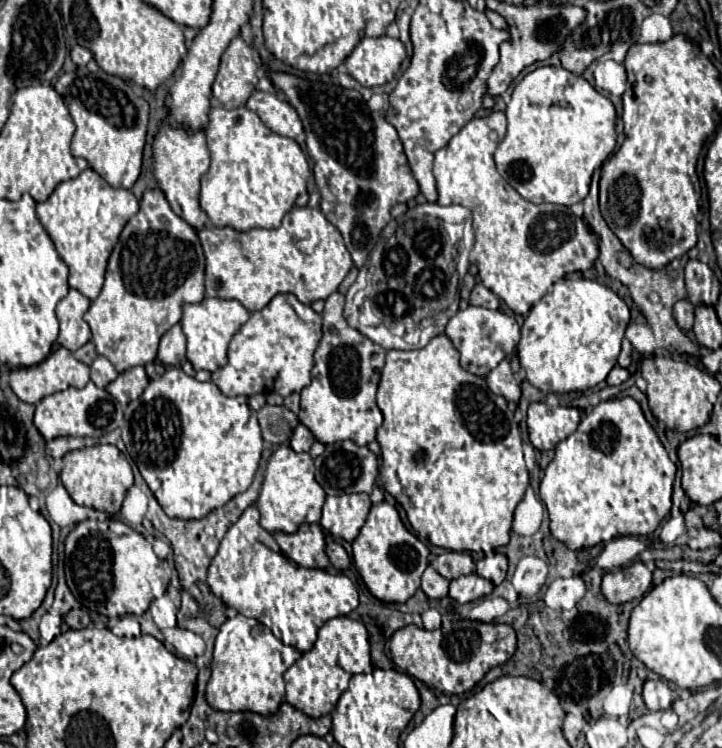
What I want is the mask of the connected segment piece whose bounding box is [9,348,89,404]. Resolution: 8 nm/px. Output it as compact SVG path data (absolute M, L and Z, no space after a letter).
M57 348L41 364L35 364L35 366L29 366L29 368L17 368L9 376L11 390L27 404L37 404L45 396L61 392L61 390L65 390L69 386L83 388L87 382L89 382L89 366L75 360L73 352L69 352L67 348Z

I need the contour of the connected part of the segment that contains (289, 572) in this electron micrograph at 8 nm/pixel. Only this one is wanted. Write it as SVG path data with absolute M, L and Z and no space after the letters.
M249 506L221 540L219 552L208 568L207 584L227 606L259 620L271 628L277 638L299 652L307 652L313 646L317 630L327 620L347 616L359 606L357 588L347 576L303 568L281 554L271 534L261 528L255 506Z

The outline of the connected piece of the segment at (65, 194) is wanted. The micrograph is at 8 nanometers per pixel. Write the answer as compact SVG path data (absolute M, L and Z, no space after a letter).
M93 168L77 178L61 182L55 192L37 204L37 218L49 232L59 256L69 266L69 286L95 300L103 288L103 276L109 254L119 240L121 230L133 214L139 212L139 200L127 188L113 188Z

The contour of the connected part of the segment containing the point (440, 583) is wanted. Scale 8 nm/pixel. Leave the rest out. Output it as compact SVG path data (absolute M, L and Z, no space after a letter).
M431 566L425 570L423 578L421 578L421 590L429 596L429 598L445 598L447 596L447 588L449 588L449 580L445 580L437 570L433 570Z

